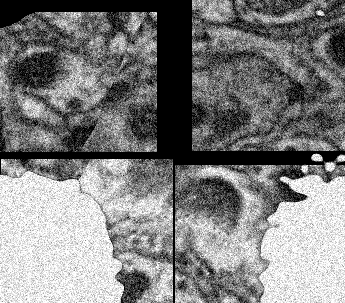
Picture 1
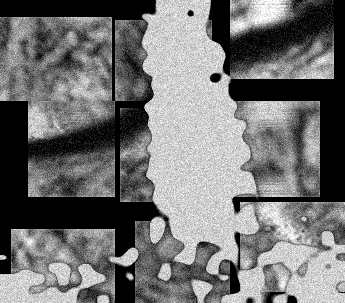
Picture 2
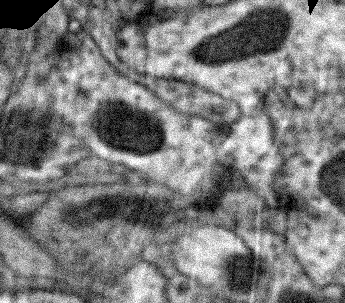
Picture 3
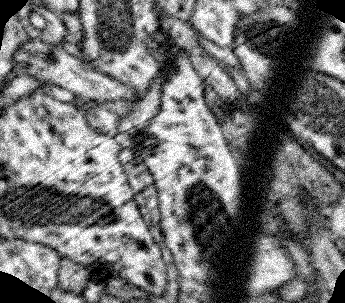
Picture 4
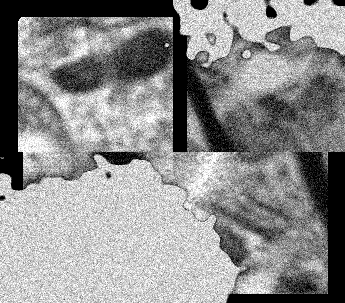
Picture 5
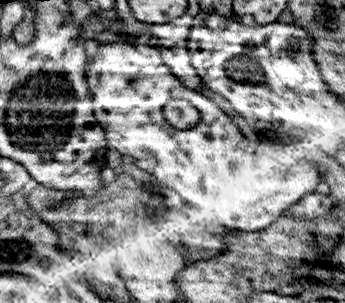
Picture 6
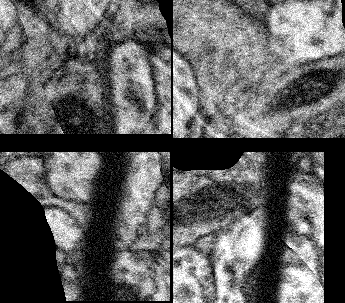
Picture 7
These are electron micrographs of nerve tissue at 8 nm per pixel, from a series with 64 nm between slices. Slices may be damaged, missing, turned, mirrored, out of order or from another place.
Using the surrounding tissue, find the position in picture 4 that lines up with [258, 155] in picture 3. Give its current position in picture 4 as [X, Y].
[179, 104]

